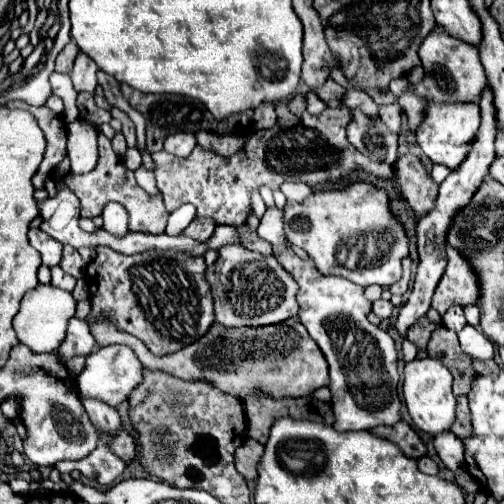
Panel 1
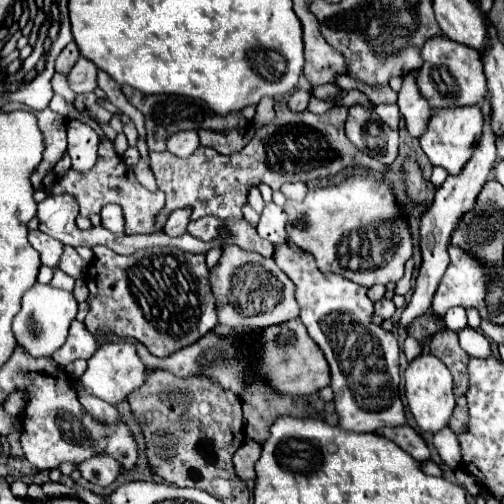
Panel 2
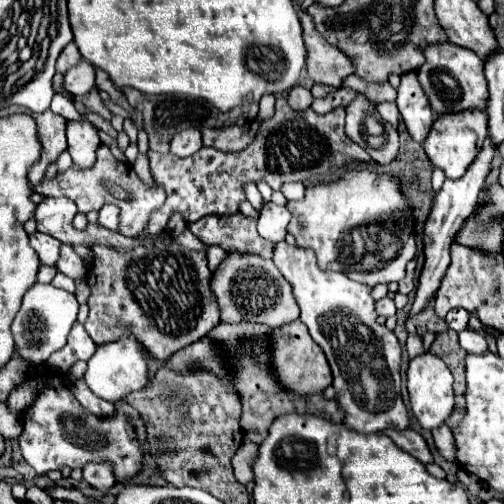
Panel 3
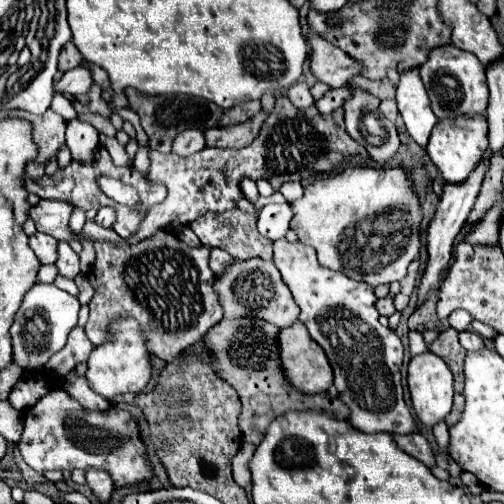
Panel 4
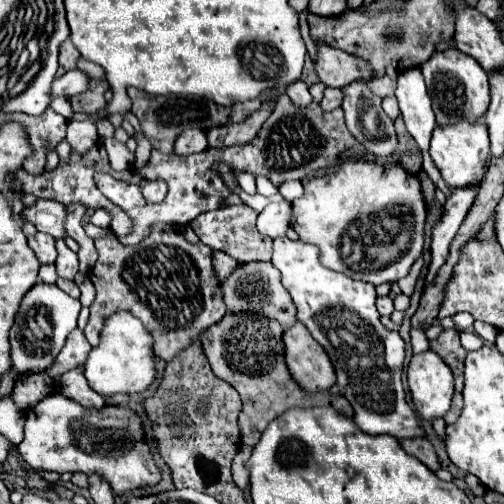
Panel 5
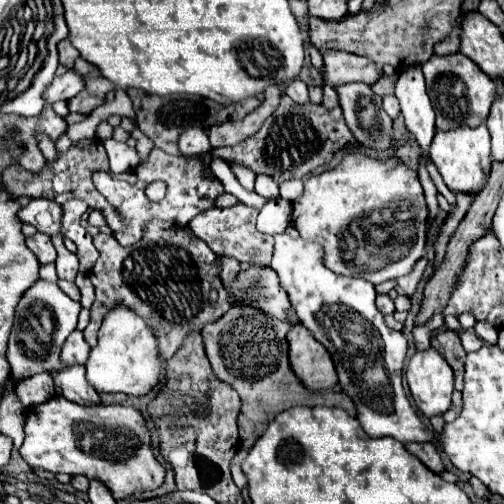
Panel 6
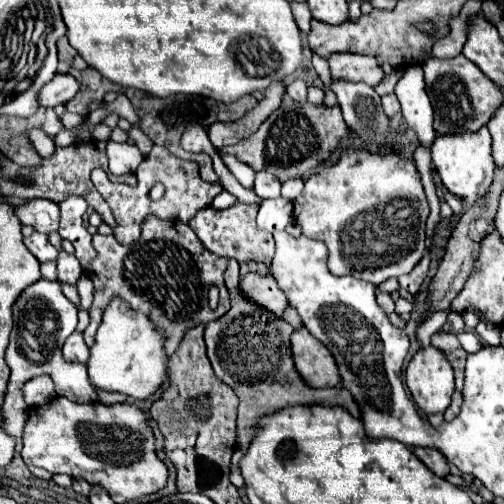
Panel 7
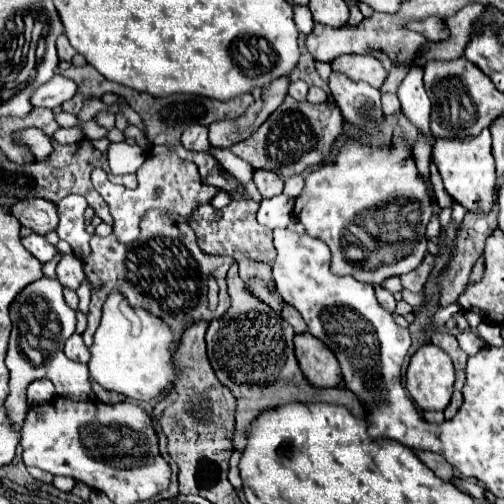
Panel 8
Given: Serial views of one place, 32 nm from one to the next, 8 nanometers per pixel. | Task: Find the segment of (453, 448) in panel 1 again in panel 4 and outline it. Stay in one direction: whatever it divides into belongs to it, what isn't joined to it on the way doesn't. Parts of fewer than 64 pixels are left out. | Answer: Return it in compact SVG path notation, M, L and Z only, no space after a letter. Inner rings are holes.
M446 422L436 424L436 428L432 428L432 432L434 432L434 438L436 438L440 450L442 450L446 456L450 456L450 432L448 432Z

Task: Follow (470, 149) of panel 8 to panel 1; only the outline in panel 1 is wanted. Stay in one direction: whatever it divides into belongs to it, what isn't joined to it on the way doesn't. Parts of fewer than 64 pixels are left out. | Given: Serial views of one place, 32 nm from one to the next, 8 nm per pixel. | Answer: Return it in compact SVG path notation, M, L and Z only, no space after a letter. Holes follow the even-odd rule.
M422 98L424 102L424 112L422 112L422 122L416 130L416 140L420 144L420 148L424 150L424 154L432 160L432 162L438 162L438 164L444 164L448 166L450 170L458 168L458 164L464 160L464 154L468 154L468 144L472 142L472 136L476 136L476 128L480 126L480 110L478 110L478 104L476 102L440 102L440 104L434 104L434 102L428 102L426 98Z

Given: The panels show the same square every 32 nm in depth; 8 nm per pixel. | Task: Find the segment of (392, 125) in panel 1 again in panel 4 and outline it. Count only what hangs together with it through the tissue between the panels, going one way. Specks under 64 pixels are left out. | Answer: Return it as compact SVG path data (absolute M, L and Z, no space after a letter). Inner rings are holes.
M384 100L384 102L380 102L380 112L382 112L390 122L396 122L396 118L398 118L398 106L396 106L394 100Z

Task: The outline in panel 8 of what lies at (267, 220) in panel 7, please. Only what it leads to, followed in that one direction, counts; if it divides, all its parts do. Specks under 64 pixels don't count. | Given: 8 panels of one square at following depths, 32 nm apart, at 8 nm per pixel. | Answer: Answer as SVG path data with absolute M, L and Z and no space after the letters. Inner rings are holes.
M280 194L276 198L266 198L260 202L258 224L266 226L270 230L286 228L294 220L292 210L294 210L294 200L286 198L284 194Z

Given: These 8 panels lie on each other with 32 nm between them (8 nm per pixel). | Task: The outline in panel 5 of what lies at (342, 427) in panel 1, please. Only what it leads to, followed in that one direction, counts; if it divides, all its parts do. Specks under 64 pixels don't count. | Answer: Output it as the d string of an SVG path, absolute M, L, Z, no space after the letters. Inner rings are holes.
M286 236L274 240L274 256L272 264L282 274L282 284L288 288L296 308L298 308L298 320L308 328L312 338L326 350L334 370L336 370L336 386L340 394L350 402L354 408L352 420L356 426L366 434L390 434L394 438L412 438L412 436L424 436L424 430L420 428L418 418L414 416L412 408L408 406L406 398L402 396L402 364L404 364L404 340L398 336L398 332L392 332L382 326L380 314L374 306L376 292L374 286L362 280L352 280L346 274L328 270L318 260L318 248L312 244L304 244L300 240L292 242Z

